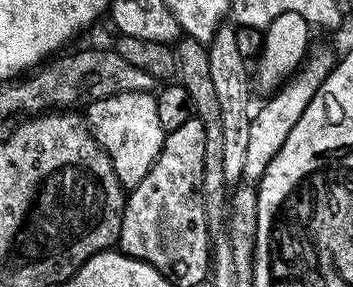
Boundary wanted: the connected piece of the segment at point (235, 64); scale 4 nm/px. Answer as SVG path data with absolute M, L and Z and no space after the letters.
M231 24L220 25L214 39L207 42L207 46L210 55L210 76L218 94L218 108L222 110L222 168L226 170L229 183L236 183L244 176L242 166L246 164L246 150L250 148L254 132L253 118L248 118L250 65L237 50L235 28Z

